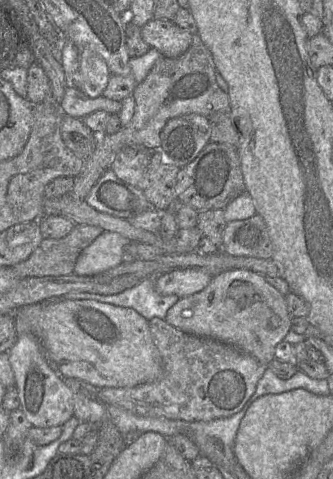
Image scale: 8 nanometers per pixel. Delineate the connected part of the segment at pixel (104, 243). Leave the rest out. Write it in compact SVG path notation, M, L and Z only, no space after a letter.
M104 231L81 252L74 273L94 276L118 266L124 261L124 251L130 242L118 232Z

